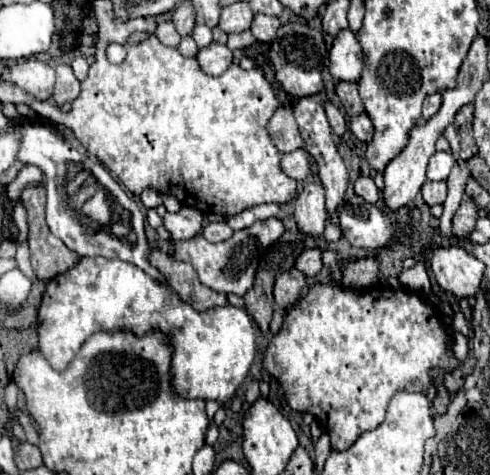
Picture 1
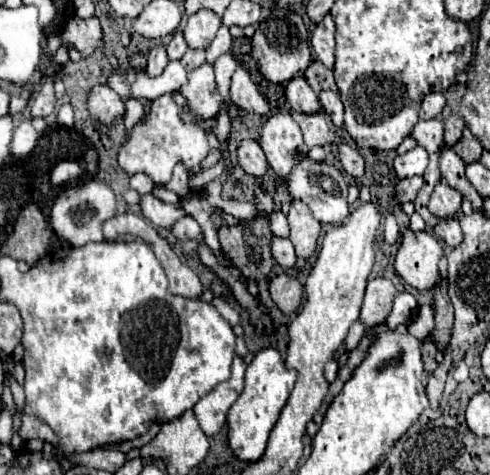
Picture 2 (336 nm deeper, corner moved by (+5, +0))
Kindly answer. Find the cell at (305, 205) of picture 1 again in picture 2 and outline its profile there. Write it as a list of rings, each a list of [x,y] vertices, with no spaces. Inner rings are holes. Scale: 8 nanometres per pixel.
[[[294,200],[288,212],[288,224],[290,224],[290,240],[296,248],[296,256],[308,260],[316,252],[320,222],[310,214],[304,202]]]

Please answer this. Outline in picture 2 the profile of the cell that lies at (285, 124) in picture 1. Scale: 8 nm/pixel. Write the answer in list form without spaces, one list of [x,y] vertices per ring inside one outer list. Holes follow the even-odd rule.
[[[238,66],[236,72],[232,74],[232,86],[230,86],[230,100],[246,110],[246,112],[254,112],[254,114],[270,114],[270,106],[266,102],[266,98],[258,92],[256,84],[250,80],[250,74]]]

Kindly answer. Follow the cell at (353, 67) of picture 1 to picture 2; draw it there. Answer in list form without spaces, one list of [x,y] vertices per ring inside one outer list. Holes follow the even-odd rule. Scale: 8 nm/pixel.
[[[326,14],[324,20],[320,24],[316,24],[316,28],[312,30],[312,38],[310,38],[310,44],[312,44],[318,60],[326,68],[334,68],[334,48],[336,48],[334,30],[336,30],[334,20],[330,14]]]

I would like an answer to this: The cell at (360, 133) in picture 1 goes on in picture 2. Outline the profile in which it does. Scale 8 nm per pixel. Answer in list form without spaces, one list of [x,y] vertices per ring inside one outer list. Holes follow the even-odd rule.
[[[320,90],[318,100],[320,100],[324,112],[332,118],[332,122],[336,126],[342,126],[344,124],[344,108],[342,108],[340,96],[336,92],[332,92],[332,90]]]

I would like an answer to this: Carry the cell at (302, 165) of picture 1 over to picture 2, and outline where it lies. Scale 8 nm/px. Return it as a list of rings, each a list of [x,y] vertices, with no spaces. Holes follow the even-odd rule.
[[[242,140],[238,144],[236,156],[238,156],[238,164],[242,166],[242,170],[246,174],[256,176],[256,178],[264,176],[268,162],[266,162],[266,156],[264,156],[264,152],[256,140]]]

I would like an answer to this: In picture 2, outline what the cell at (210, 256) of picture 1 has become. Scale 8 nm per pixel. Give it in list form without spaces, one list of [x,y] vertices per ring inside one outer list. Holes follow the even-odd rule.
[[[286,110],[268,116],[262,128],[260,146],[268,158],[268,164],[274,168],[278,182],[282,182],[290,174],[294,166],[294,156],[300,150],[306,150],[302,130],[294,122],[292,114]]]

